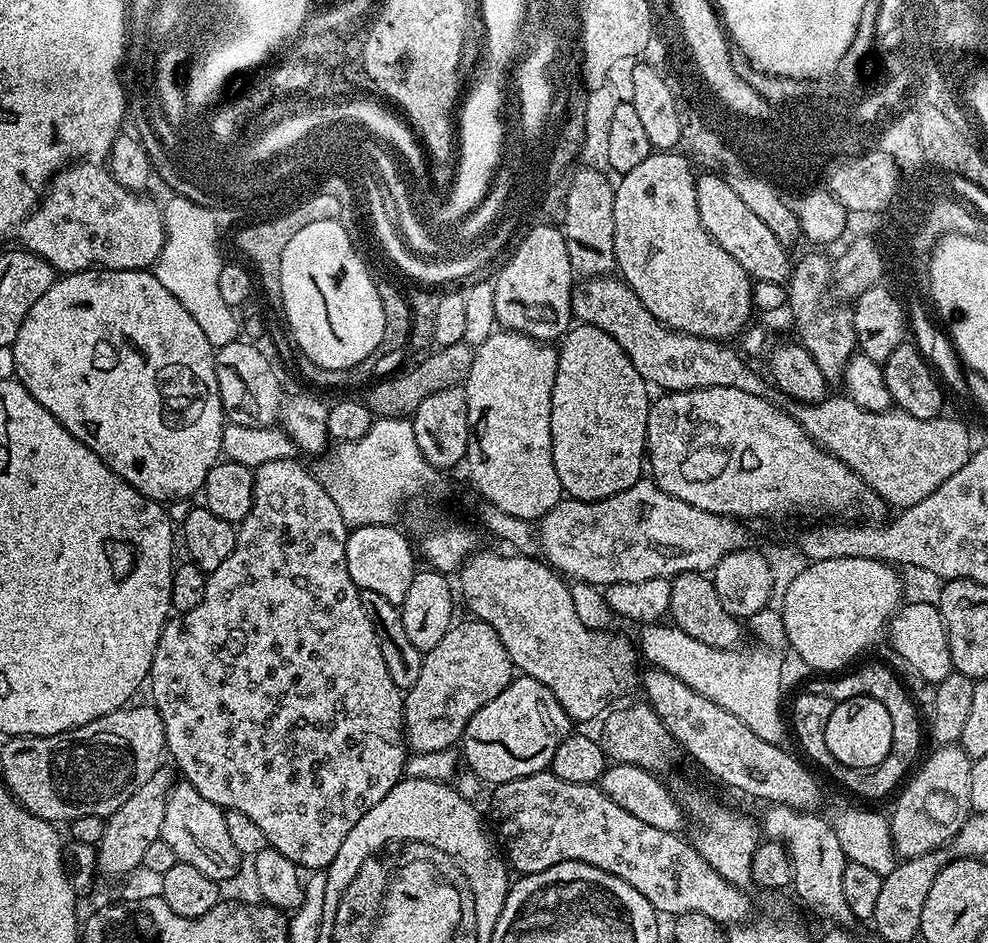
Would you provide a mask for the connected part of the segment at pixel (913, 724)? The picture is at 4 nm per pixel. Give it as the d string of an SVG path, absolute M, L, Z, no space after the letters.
M864 664L861 668L855 668L845 671L843 674L833 675L831 678L816 678L820 680L810 681L809 684L806 684L806 688L809 692L822 694L823 697L832 698L837 702L859 696L869 696L882 702L882 706L886 706L892 723L890 754L886 754L886 758L882 762L878 762L878 766L861 771L859 774L853 774L848 779L847 791L851 795L861 796L864 799L861 801L872 802L868 800L880 800L883 796L888 795L891 797L905 783L906 777L913 771L917 761L921 759L920 747L924 744L924 736L926 740L926 728L925 725L924 728L920 725L920 712L916 709L911 694L904 689L903 682L886 665Z

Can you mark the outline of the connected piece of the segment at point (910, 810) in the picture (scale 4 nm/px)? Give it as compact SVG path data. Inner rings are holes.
M959 743L945 744L935 750L937 752L932 752L929 756L927 753L923 757L922 763L911 773L910 779L895 797L896 809L890 812L890 823L897 857L924 855L928 851L947 846L972 812L972 757L964 753Z

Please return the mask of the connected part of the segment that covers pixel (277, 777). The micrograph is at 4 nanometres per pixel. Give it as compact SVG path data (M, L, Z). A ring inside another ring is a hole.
M296 458L262 462L262 466L258 466L253 471L252 477L254 478L254 502L250 506L250 514L246 514L246 518L241 520L236 528L236 541L234 542L234 550L230 550L230 558L226 558L226 562L222 562L222 566L218 566L218 570L207 573L206 594L202 594L202 602L198 602L198 606L194 606L194 610L173 615L168 623L164 625L162 634L158 638L158 646L154 650L154 662L150 673L150 688L152 684L153 700L151 700L151 703L154 705L156 713L162 718L164 746L167 755L170 757L170 760L172 756L173 762L171 761L171 763L175 765L178 772L178 767L180 767L180 772L184 775L181 777L187 784L194 786L194 790L198 790L198 794L202 794L202 798L214 802L219 808L238 810L242 814L246 814L246 818L251 818L262 829L262 834L266 834L268 847L273 848L279 854L284 854L286 858L290 859L301 869L324 870L327 869L329 864L334 862L338 850L342 850L342 842L346 842L346 834L350 834L350 830L354 830L354 826L358 826L360 819L374 806L378 806L378 802L382 802L382 798L386 798L386 794L390 794L390 790L405 775L404 764L407 763L410 757L410 749L404 739L404 697L402 689L394 686L394 682L386 670L386 662L382 658L382 646L378 646L378 634L374 630L370 618L366 618L366 610L362 610L360 589L357 588L355 582L350 578L350 570L346 570L346 542L348 541L350 529L345 524L342 514L334 502L334 498L330 498L328 489L324 487L317 477L315 480L296 461Z

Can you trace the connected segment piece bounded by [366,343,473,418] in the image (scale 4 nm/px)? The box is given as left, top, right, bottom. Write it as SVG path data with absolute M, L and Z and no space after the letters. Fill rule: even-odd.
M465 343L435 349L436 352L390 380L378 383L366 398L366 404L377 417L409 417L423 399L440 390L459 387L467 380L473 365L473 349Z

